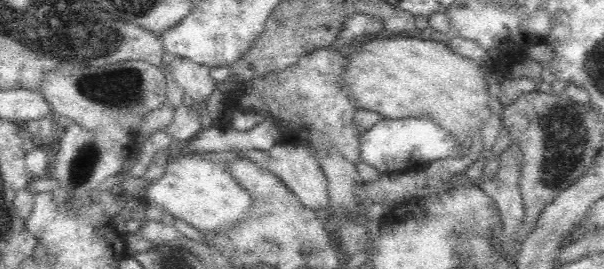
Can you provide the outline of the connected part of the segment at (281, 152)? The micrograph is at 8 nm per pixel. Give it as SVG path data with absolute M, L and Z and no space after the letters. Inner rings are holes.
M276 144L270 150L270 160L264 164L268 170L272 170L298 198L304 208L310 210L326 210L330 206L330 194L328 194L328 178L320 166L320 160L306 148L306 146L282 146Z

